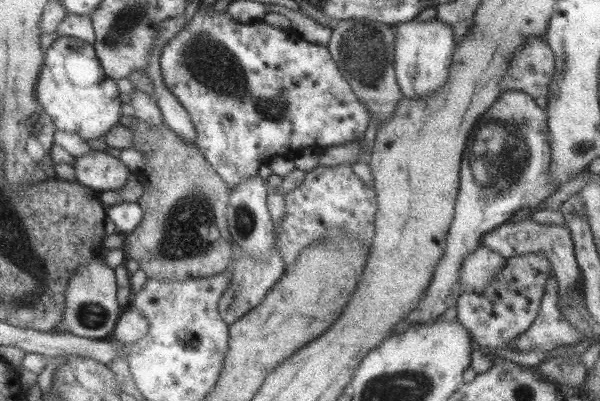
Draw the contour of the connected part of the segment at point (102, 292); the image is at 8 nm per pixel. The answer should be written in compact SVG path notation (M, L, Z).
M99 256L91 261L88 267L79 270L71 277L66 290L66 307L63 323L67 331L80 337L95 340L108 339L116 327L123 312L117 301L117 285L114 269L100 262Z

